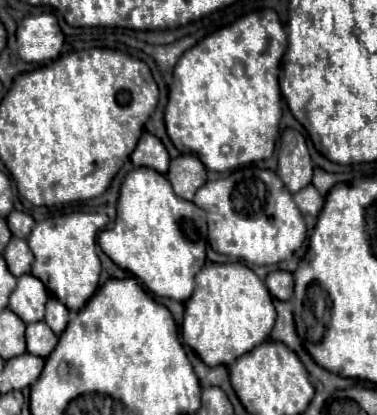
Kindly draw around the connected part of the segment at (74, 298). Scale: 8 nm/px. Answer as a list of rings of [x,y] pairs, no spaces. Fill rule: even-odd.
[[[72,212],[38,222],[26,240],[30,252],[34,254],[32,276],[40,278],[52,296],[64,302],[68,310],[84,308],[84,304],[99,289],[102,266],[96,246],[98,234],[108,226],[108,222],[108,216],[98,212]],[[42,264],[46,264],[47,268],[36,268]]]

